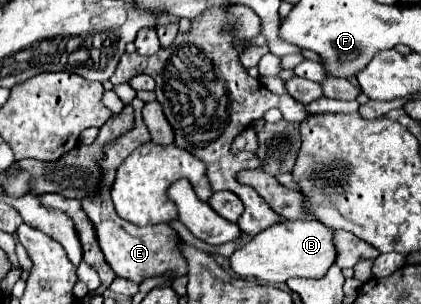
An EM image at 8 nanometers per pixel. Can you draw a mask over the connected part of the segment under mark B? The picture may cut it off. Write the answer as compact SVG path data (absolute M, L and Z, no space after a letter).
M293 220L293 222L279 222L247 244L237 248L231 256L231 268L241 278L257 278L271 284L287 282L289 278L319 278L325 276L327 268L335 264L335 244L333 244L333 230L323 226L317 220Z

